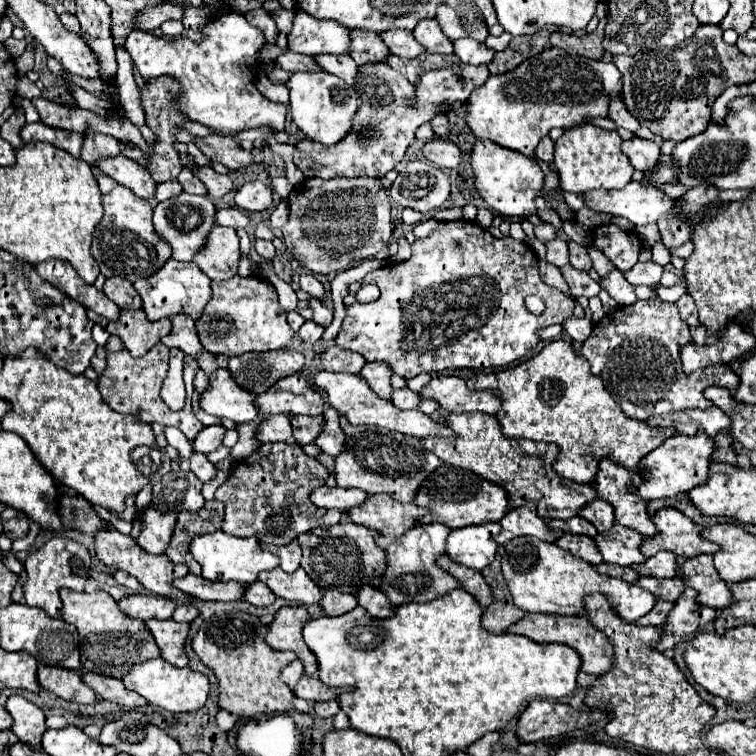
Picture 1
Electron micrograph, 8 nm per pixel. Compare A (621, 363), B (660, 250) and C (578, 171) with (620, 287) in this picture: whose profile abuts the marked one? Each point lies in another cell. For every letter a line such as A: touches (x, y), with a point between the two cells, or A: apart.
A: touches (628, 305)
B: apart
C: apart

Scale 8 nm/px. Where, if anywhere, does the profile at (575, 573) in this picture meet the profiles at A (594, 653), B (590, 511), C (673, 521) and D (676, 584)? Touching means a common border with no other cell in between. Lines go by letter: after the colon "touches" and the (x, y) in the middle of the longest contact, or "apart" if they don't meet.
A: touches (555, 613)
B: apart
C: apart
D: touches (647, 590)

